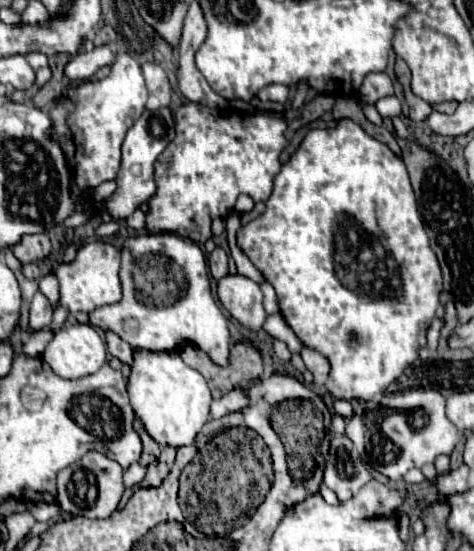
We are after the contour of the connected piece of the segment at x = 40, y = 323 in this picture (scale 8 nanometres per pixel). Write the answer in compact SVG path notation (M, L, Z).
M36 292L30 304L30 328L42 330L52 322L52 304L42 292Z

